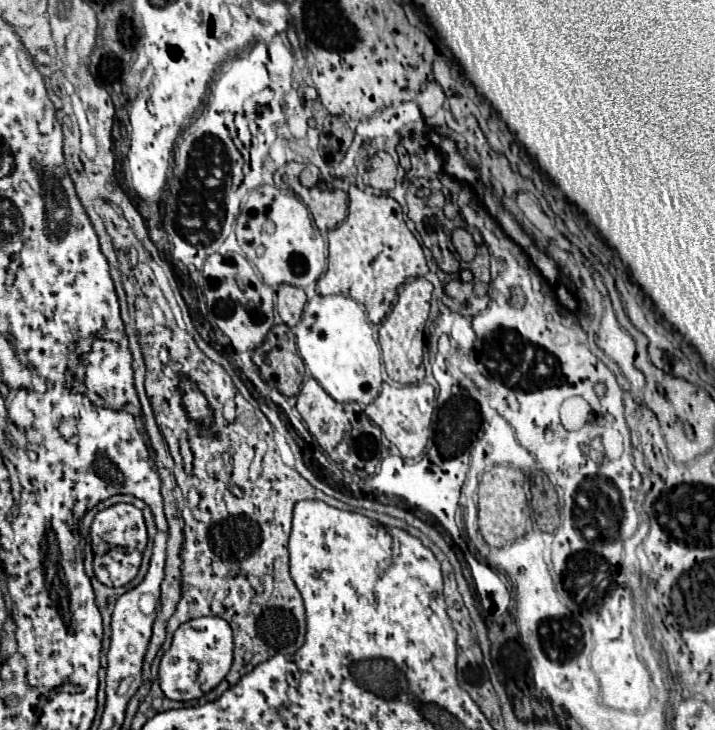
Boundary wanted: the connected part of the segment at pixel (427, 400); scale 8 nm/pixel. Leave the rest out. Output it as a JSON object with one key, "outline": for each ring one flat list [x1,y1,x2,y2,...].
{"outline":[[382,384,382,390,374,402,366,406,368,418,382,428,384,436,398,446,402,458,416,458,424,452,434,412,434,388,430,384]]}

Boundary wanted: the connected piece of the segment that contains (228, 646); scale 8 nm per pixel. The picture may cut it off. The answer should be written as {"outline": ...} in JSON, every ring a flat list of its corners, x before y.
{"outline":[[220,616,194,618,174,632,170,650,160,660,160,686,166,698,186,702,202,698,222,682,233,662,233,634,230,624]]}

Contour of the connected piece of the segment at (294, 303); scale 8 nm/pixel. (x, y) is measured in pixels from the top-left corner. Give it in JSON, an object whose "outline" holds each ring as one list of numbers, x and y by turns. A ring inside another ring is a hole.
{"outline":[[288,284,278,288,278,312,284,324,288,324,290,328,294,328,300,322,304,304,306,304,306,294,302,288]]}

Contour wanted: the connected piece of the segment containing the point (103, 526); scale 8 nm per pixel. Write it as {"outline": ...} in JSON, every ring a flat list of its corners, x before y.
{"outline":[[114,504,96,514,92,528,92,550,94,550,94,574,104,586,124,586,128,584,140,568,142,552,148,542,146,524,142,510,132,504]]}

